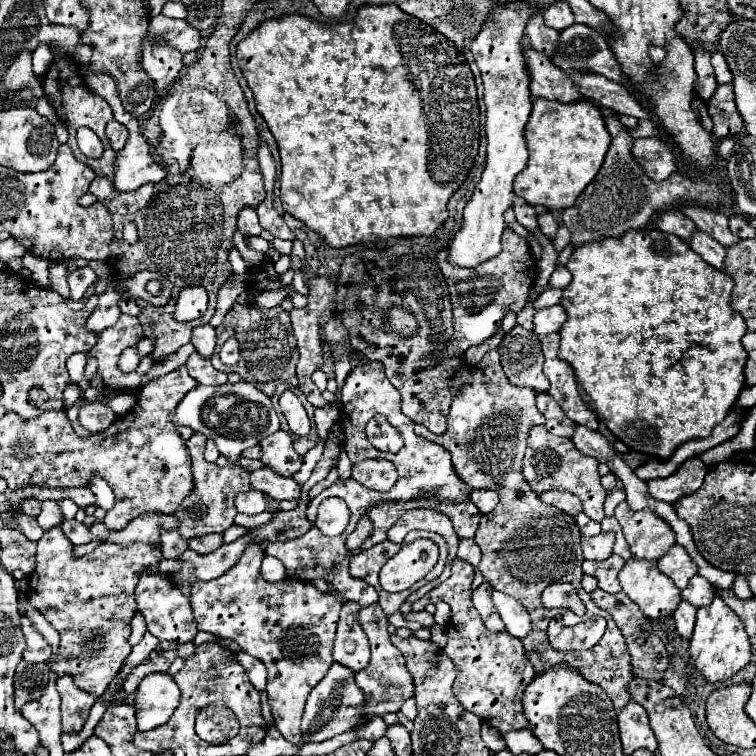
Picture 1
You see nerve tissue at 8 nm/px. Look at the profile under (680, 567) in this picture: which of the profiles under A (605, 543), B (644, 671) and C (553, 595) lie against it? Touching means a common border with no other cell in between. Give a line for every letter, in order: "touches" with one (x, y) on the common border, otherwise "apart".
A: apart
B: apart
C: apart

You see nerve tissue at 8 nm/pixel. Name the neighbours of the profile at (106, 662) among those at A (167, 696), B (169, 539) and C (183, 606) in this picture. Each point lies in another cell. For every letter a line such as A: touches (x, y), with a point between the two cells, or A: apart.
A: apart
B: touches (161, 551)
C: touches (137, 583)

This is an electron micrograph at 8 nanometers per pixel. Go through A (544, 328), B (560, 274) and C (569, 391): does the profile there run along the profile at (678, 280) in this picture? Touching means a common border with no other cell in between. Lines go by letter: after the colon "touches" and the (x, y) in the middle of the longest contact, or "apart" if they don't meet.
A: touches (565, 314)
B: touches (571, 277)
C: touches (575, 378)

